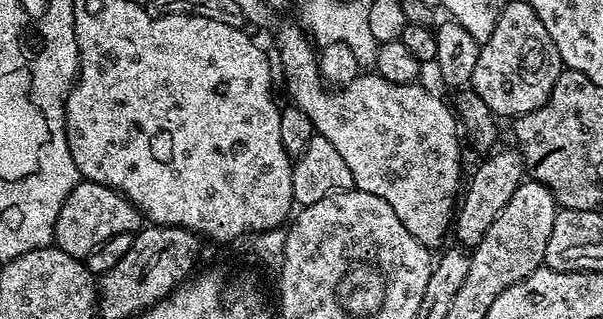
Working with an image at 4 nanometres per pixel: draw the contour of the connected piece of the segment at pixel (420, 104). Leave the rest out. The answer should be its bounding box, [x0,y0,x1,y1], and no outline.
[277,25,463,248]

